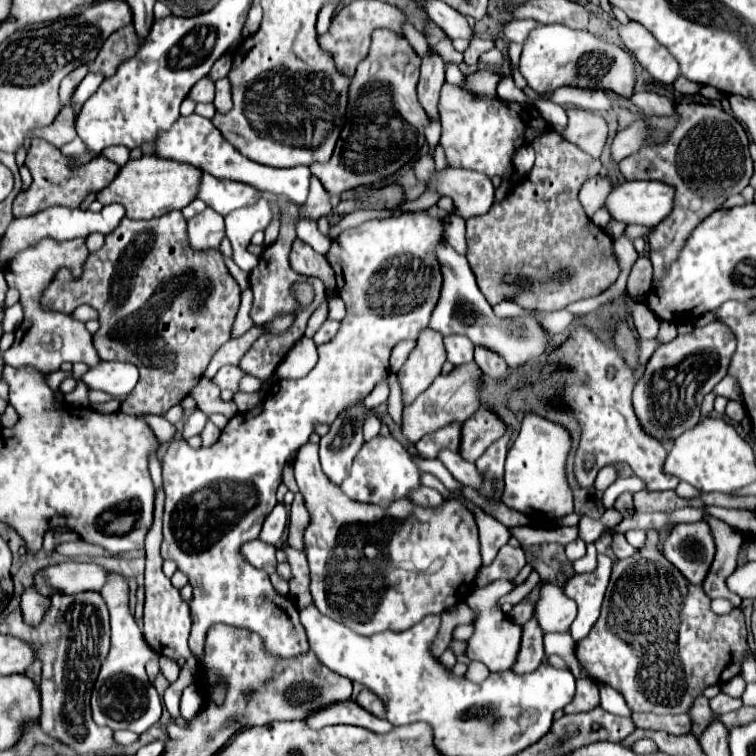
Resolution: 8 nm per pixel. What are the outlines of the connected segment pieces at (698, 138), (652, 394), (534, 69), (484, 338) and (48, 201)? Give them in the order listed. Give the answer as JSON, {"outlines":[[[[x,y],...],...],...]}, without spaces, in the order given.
{"outlines":[[[[678,104],[676,114],[680,116],[680,124],[666,144],[648,146],[638,154],[620,160],[624,178],[652,178],[670,184],[676,190],[672,214],[648,236],[654,280],[662,280],[668,272],[670,264],[678,258],[680,248],[690,238],[690,230],[694,230],[702,218],[718,210],[728,196],[740,194],[754,174],[748,152],[748,134],[732,114],[726,114],[712,104]]],[[[696,322],[694,328],[686,334],[678,334],[670,344],[658,346],[656,352],[652,354],[652,358],[646,364],[646,370],[642,374],[642,378],[636,382],[634,386],[634,394],[632,394],[632,402],[634,402],[634,410],[636,416],[642,424],[642,428],[654,436],[656,440],[664,442],[664,440],[674,440],[678,438],[682,432],[694,428],[700,422],[700,406],[702,406],[702,398],[712,392],[712,388],[726,376],[728,364],[730,364],[730,356],[736,348],[736,340],[734,334],[720,322]]],[[[562,24],[538,26],[530,32],[522,46],[520,72],[528,80],[528,86],[542,96],[552,96],[554,90],[562,86],[610,90],[620,96],[632,96],[636,86],[636,62],[630,52],[624,52],[624,48],[598,38],[588,30],[572,30]]],[[[442,242],[436,248],[436,254],[438,254],[438,260],[442,266],[444,284],[442,284],[442,294],[440,294],[438,306],[436,306],[432,320],[430,320],[432,330],[440,332],[442,336],[464,334],[474,344],[480,344],[480,346],[486,346],[486,348],[498,352],[510,368],[524,366],[526,362],[532,362],[532,360],[538,360],[540,356],[544,356],[546,346],[548,346],[548,338],[542,332],[542,328],[534,316],[524,318],[524,320],[496,318],[492,312],[492,306],[486,302],[480,288],[476,286],[476,278],[468,266],[468,260],[464,256],[456,254],[454,248],[448,246],[446,242]]],[[[32,138],[32,148],[26,156],[26,168],[32,174],[32,186],[26,192],[20,192],[14,200],[14,218],[20,216],[30,216],[40,212],[42,208],[52,208],[52,206],[66,206],[66,208],[78,208],[80,206],[80,196],[88,192],[100,192],[106,188],[118,174],[120,166],[106,160],[106,158],[96,158],[88,162],[86,166],[80,166],[76,170],[68,168],[68,160],[60,154],[58,148],[52,144],[44,144],[44,140]]]]}

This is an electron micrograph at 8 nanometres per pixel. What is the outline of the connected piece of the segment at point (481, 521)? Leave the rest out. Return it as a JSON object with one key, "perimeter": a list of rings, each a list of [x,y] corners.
{"perimeter":[[[460,496],[458,500],[462,500],[466,504],[466,508],[474,514],[476,518],[476,524],[478,524],[478,530],[480,530],[480,552],[482,552],[482,564],[488,566],[492,564],[492,560],[496,558],[498,550],[508,542],[508,538],[512,536],[510,534],[510,528],[504,526],[502,522],[498,522],[496,518],[488,516],[482,508],[478,508],[474,502],[466,500],[464,496]]]}

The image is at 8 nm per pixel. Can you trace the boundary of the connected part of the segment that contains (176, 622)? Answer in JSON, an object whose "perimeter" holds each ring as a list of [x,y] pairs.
{"perimeter":[[[164,490],[156,492],[154,502],[154,526],[150,528],[146,536],[146,602],[143,609],[143,635],[150,648],[158,652],[160,656],[168,656],[172,660],[188,660],[190,648],[188,648],[188,634],[190,634],[190,600],[184,600],[180,590],[172,586],[172,582],[162,572],[162,512],[164,512]]]}

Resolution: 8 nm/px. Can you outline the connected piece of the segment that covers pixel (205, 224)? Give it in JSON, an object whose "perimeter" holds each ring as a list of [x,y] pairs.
{"perimeter":[[[206,208],[202,214],[188,220],[186,234],[186,246],[194,250],[218,248],[220,240],[224,238],[224,218],[212,208]]]}

